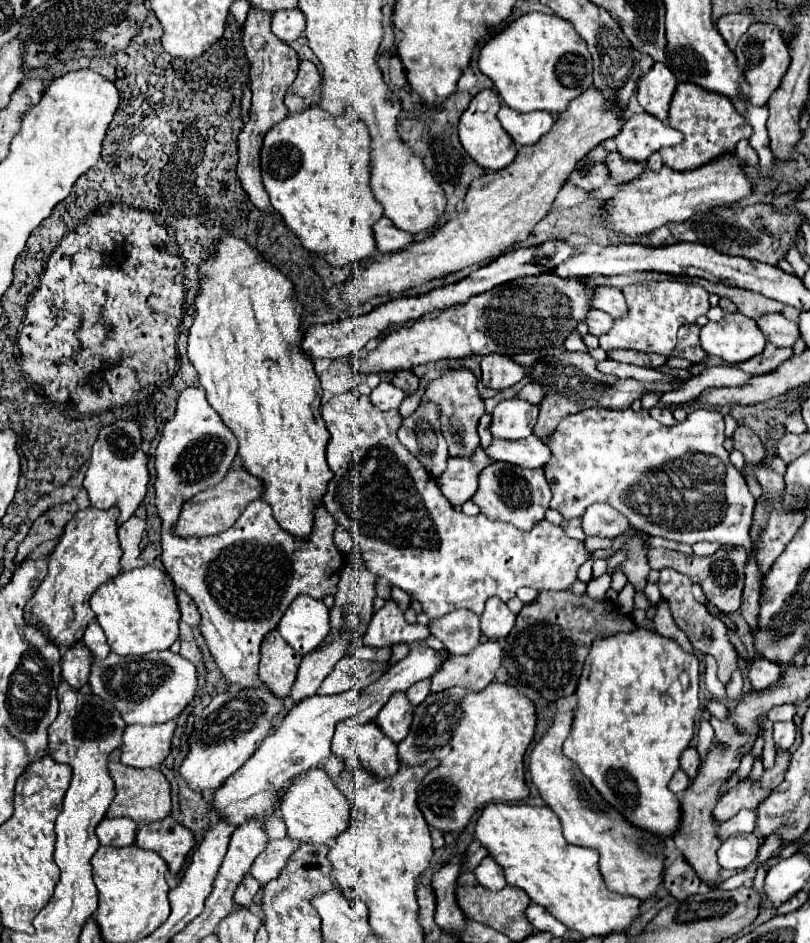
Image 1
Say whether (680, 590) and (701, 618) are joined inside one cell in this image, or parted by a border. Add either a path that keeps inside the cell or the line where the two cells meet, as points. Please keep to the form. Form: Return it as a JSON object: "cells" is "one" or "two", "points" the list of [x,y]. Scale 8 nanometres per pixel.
{"cells":"one","points":[[687,597]]}

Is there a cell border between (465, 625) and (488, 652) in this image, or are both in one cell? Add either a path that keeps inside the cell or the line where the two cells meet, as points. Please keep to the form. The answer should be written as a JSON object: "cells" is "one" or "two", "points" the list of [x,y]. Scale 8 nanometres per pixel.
{"cells":"two","points":[[448,656],[461,656],[467,654],[468,652],[471,652],[474,648],[476,648],[478,644],[481,644],[483,640]]}

